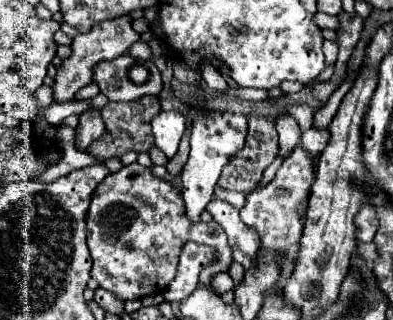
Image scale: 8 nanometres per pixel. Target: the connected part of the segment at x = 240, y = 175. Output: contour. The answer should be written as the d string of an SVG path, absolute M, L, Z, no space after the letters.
M250 116L246 146L238 152L238 158L232 158L226 166L226 170L222 170L222 178L218 180L218 186L224 190L236 190L236 192L248 194L250 190L254 190L258 186L264 170L274 162L276 154L278 154L278 132L274 130L274 118Z

